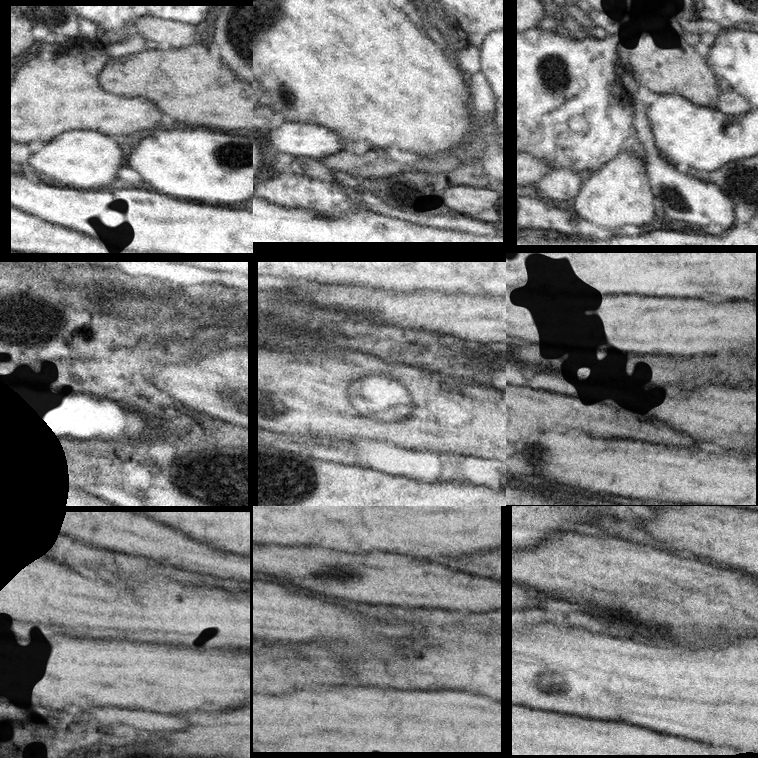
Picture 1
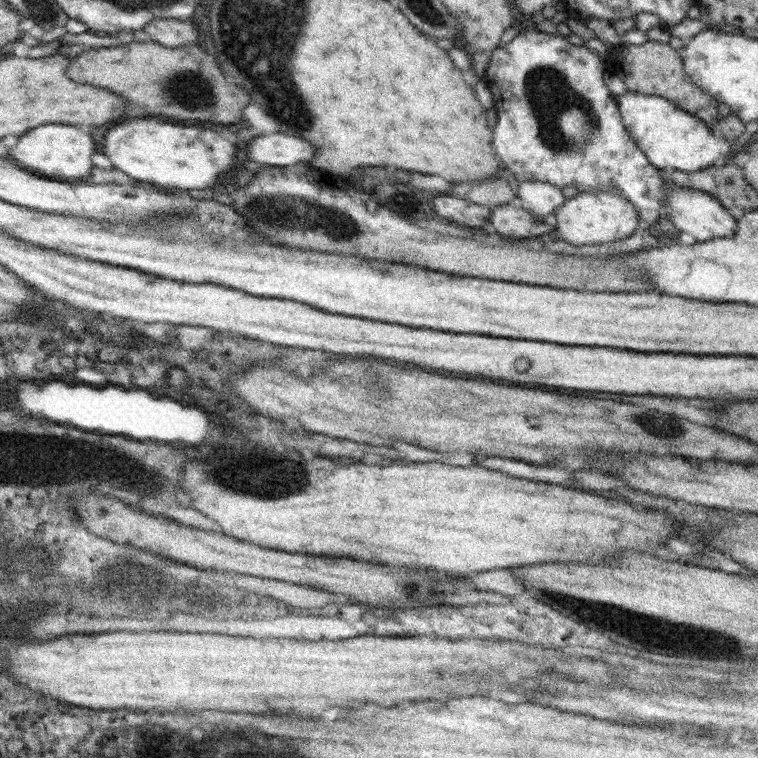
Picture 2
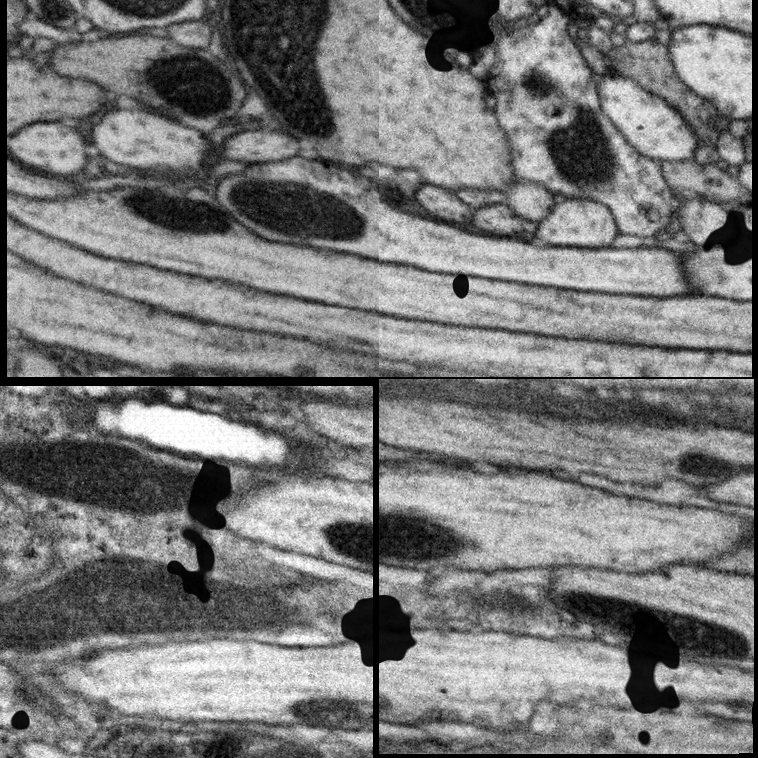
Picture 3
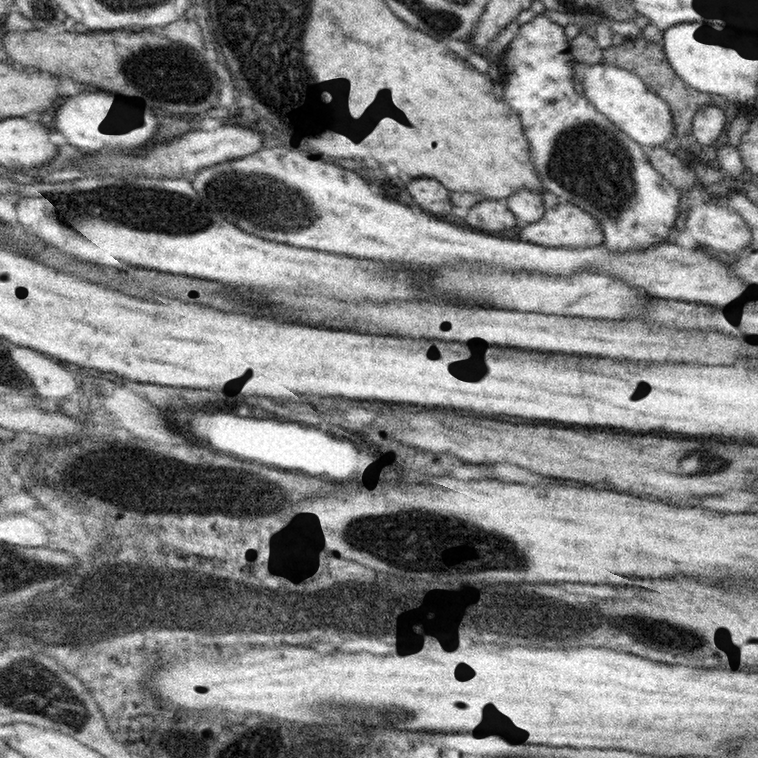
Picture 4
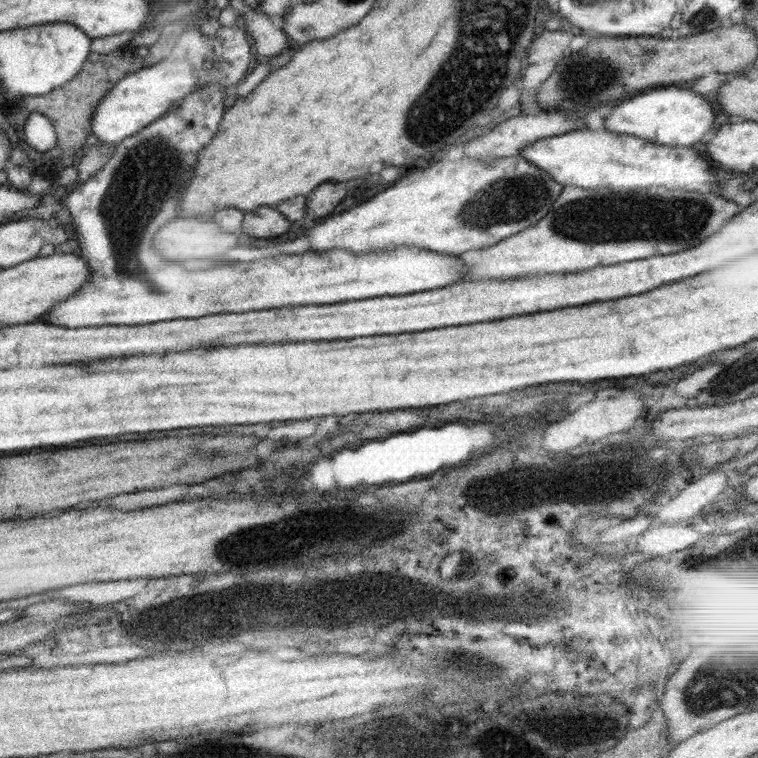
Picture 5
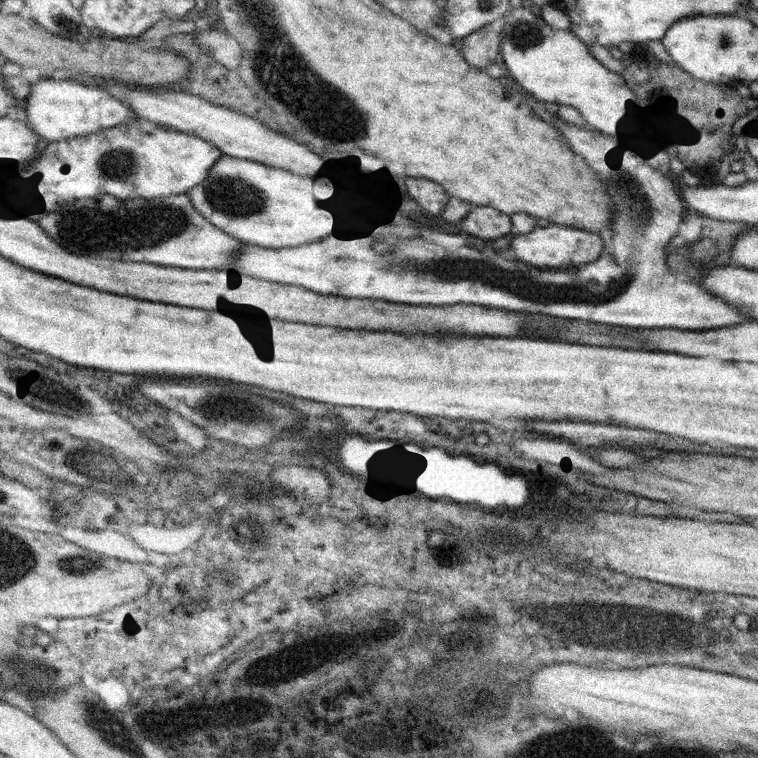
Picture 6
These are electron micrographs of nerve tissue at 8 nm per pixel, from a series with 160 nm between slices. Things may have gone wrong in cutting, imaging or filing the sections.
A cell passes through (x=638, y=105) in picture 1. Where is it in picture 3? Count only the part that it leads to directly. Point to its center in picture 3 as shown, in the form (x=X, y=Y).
(x=704, y=223)

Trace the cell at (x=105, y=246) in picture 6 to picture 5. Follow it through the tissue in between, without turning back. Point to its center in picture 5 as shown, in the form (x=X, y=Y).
(x=585, y=230)

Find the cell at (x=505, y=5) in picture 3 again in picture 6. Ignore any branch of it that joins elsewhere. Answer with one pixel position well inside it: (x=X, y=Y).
(x=479, y=50)

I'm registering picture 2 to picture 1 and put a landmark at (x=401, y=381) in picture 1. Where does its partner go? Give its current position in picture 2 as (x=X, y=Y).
(x=396, y=373)

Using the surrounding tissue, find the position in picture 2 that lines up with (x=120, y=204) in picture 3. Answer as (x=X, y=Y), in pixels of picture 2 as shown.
(x=113, y=206)

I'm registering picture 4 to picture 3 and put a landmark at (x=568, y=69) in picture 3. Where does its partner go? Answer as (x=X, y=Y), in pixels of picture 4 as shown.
(x=567, y=66)

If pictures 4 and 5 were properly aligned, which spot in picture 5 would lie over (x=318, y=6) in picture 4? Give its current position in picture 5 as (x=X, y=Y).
(x=431, y=11)

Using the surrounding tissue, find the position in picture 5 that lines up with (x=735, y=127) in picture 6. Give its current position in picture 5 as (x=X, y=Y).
(x=22, y=127)

